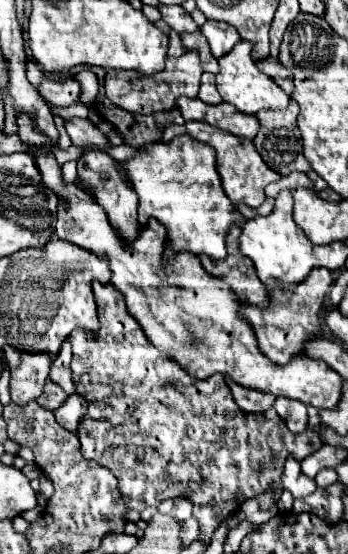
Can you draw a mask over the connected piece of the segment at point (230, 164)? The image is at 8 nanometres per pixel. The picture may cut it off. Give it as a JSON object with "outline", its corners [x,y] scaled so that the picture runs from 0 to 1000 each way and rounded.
{"outline":[[[532,220],[532,242],[543,242],[549,249],[583,256],[583,260],[601,260],[612,264],[624,282],[624,309],[635,318],[635,332],[641,332],[641,347],[647,354],[681,368],[681,365],[698,365],[710,368],[716,375],[739,375],[756,361],[761,361],[761,336],[773,329],[796,329],[807,318],[796,310],[784,310],[761,292],[756,285],[739,278],[733,264],[721,253],[704,253],[704,249],[681,249],[635,231],[618,231],[606,224],[589,224],[589,220]]]}

